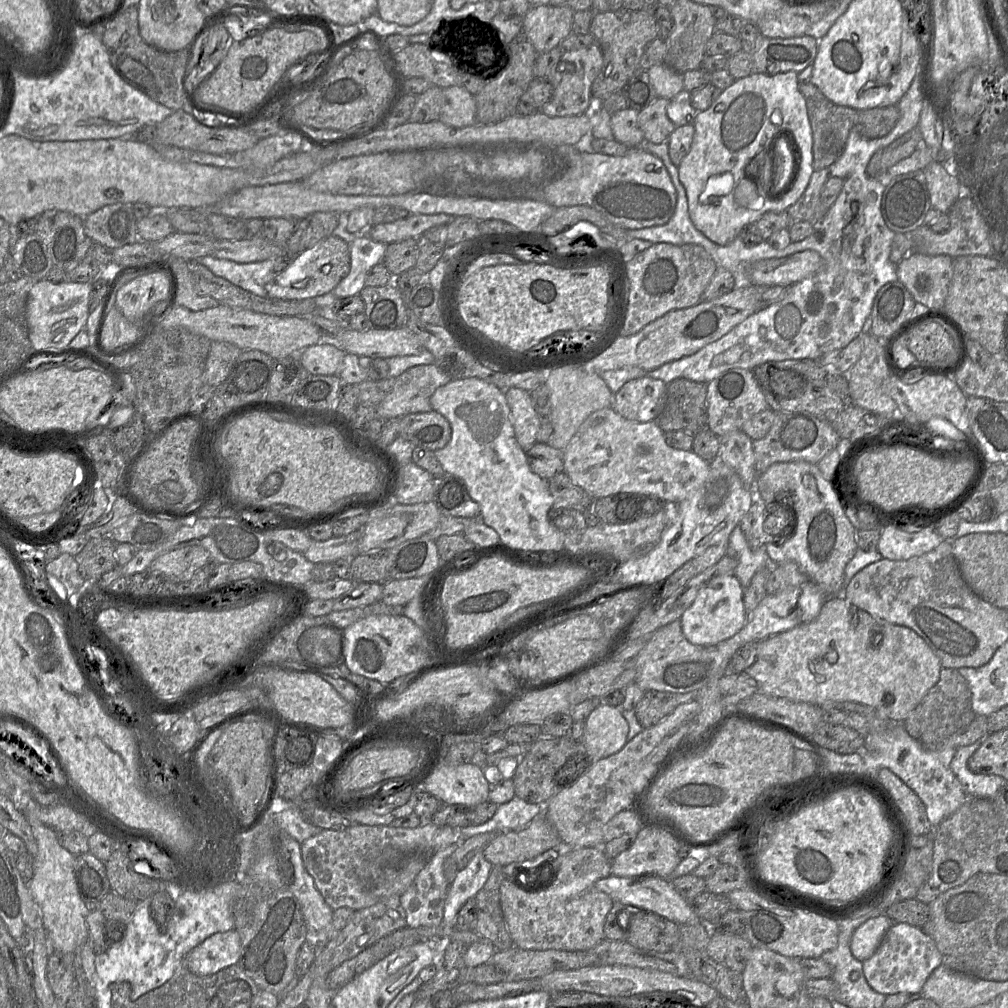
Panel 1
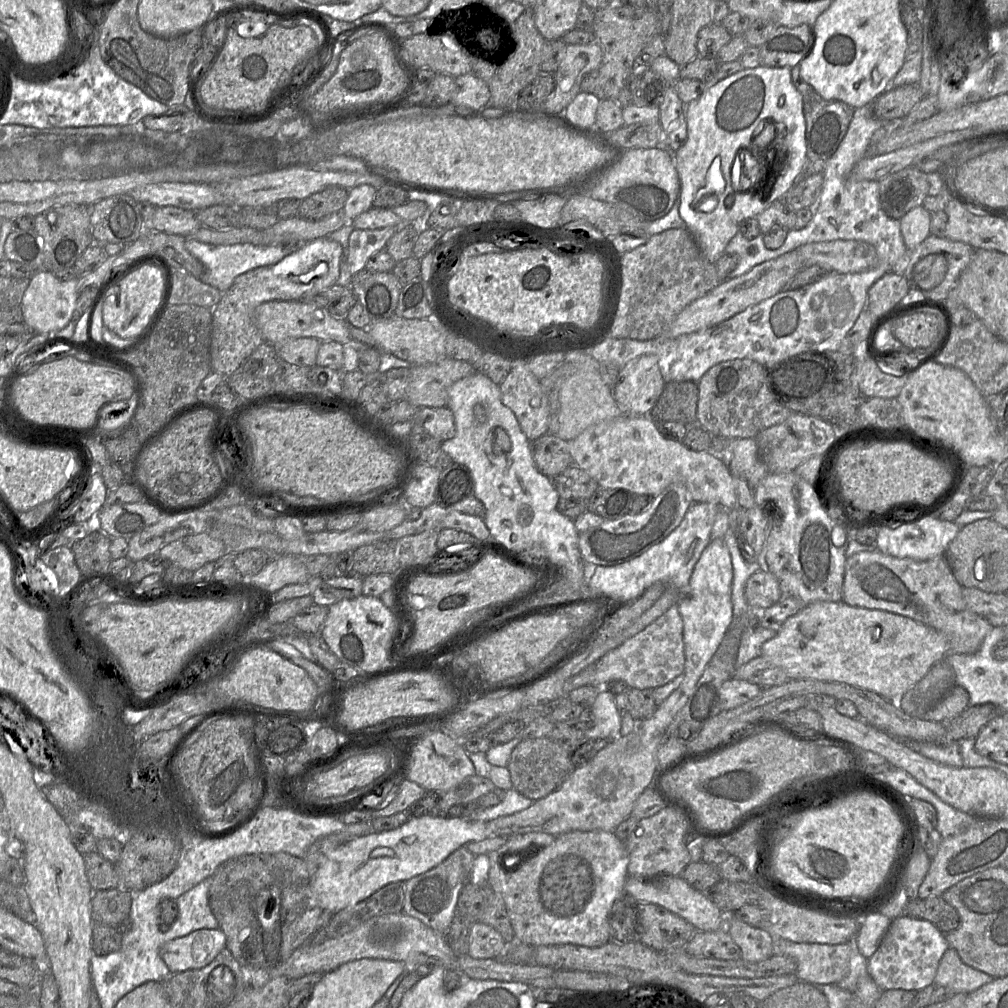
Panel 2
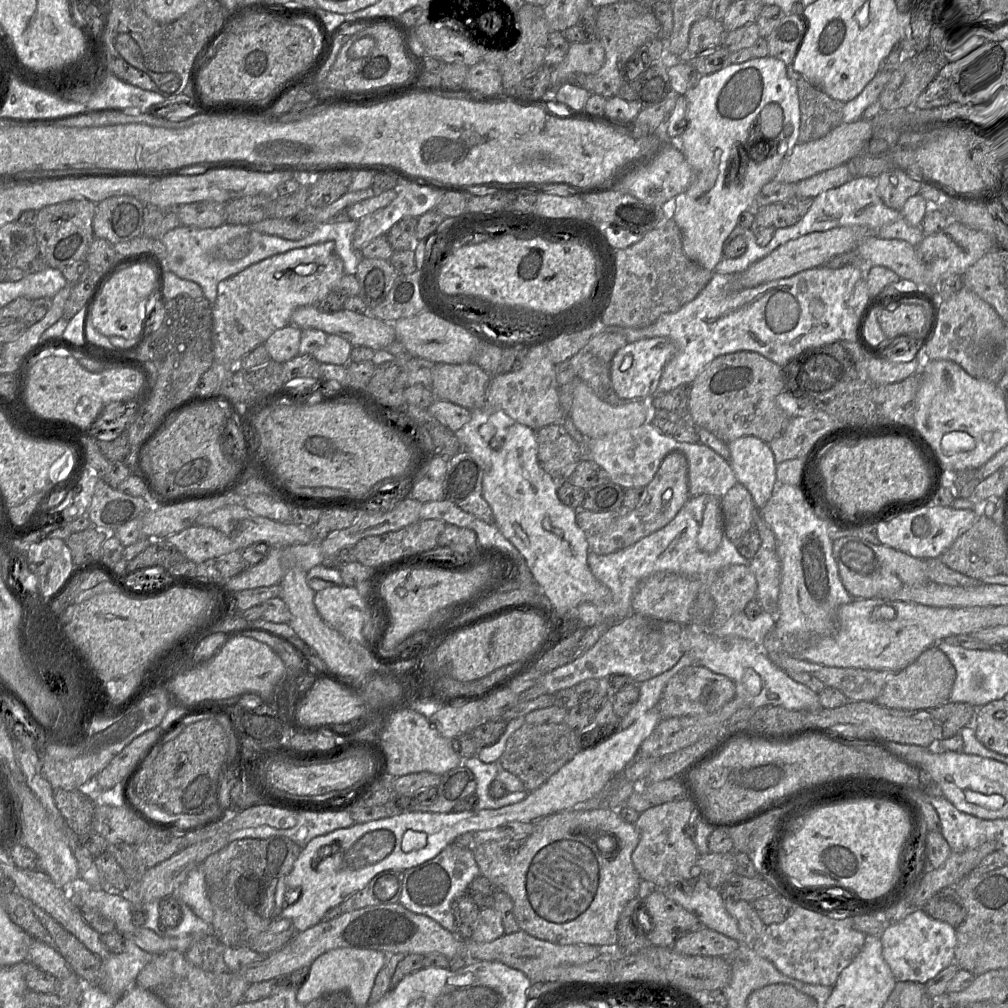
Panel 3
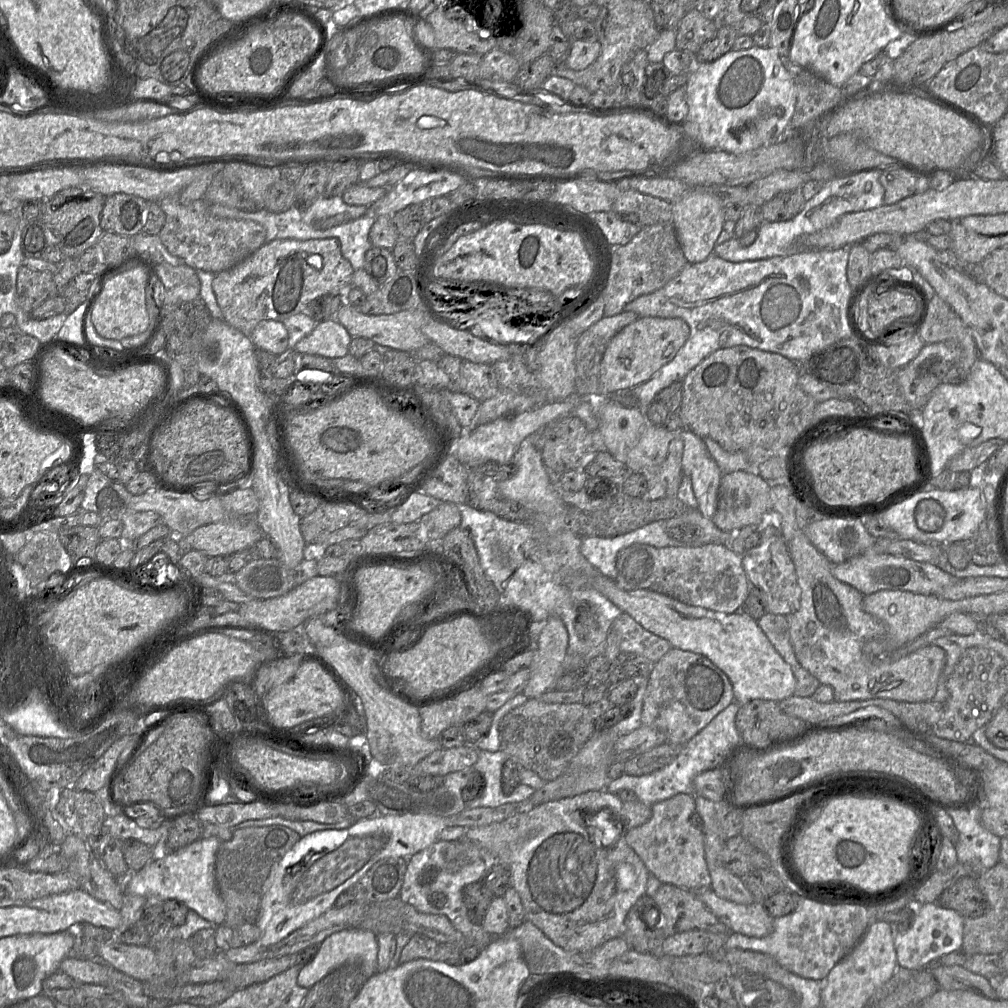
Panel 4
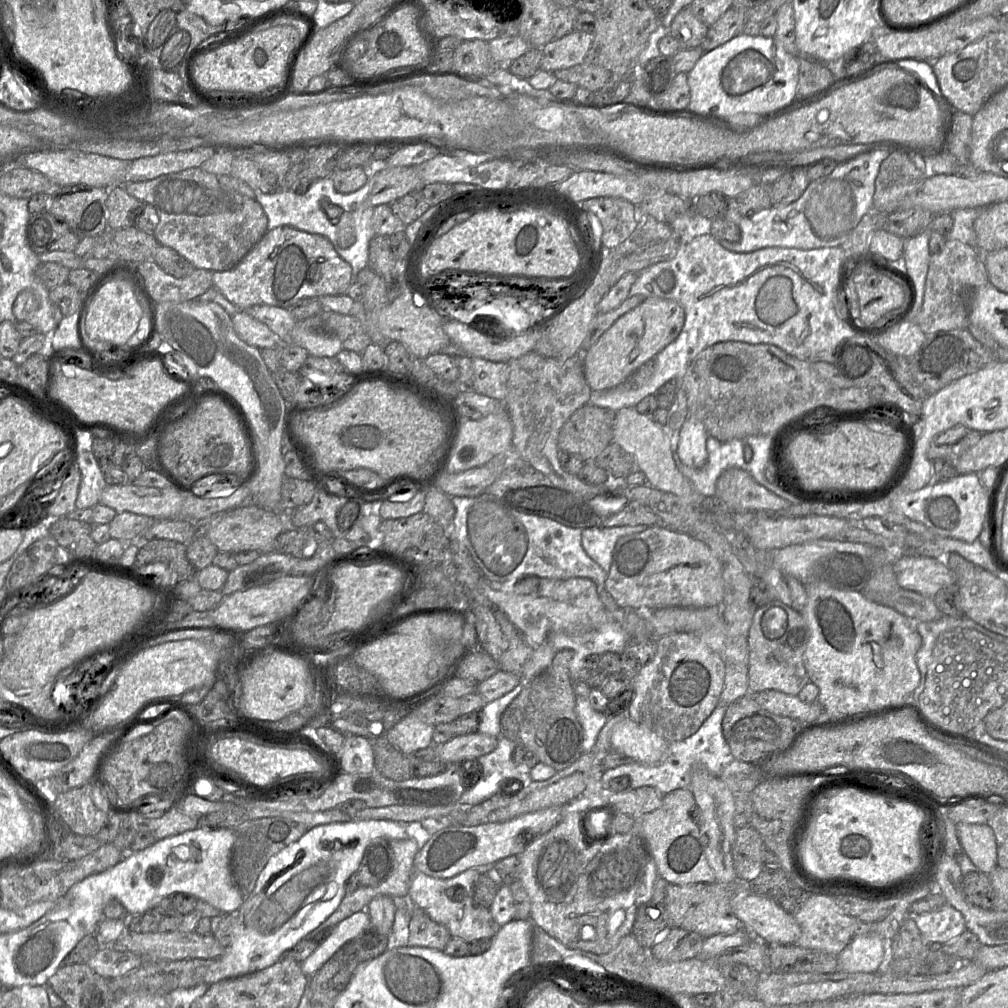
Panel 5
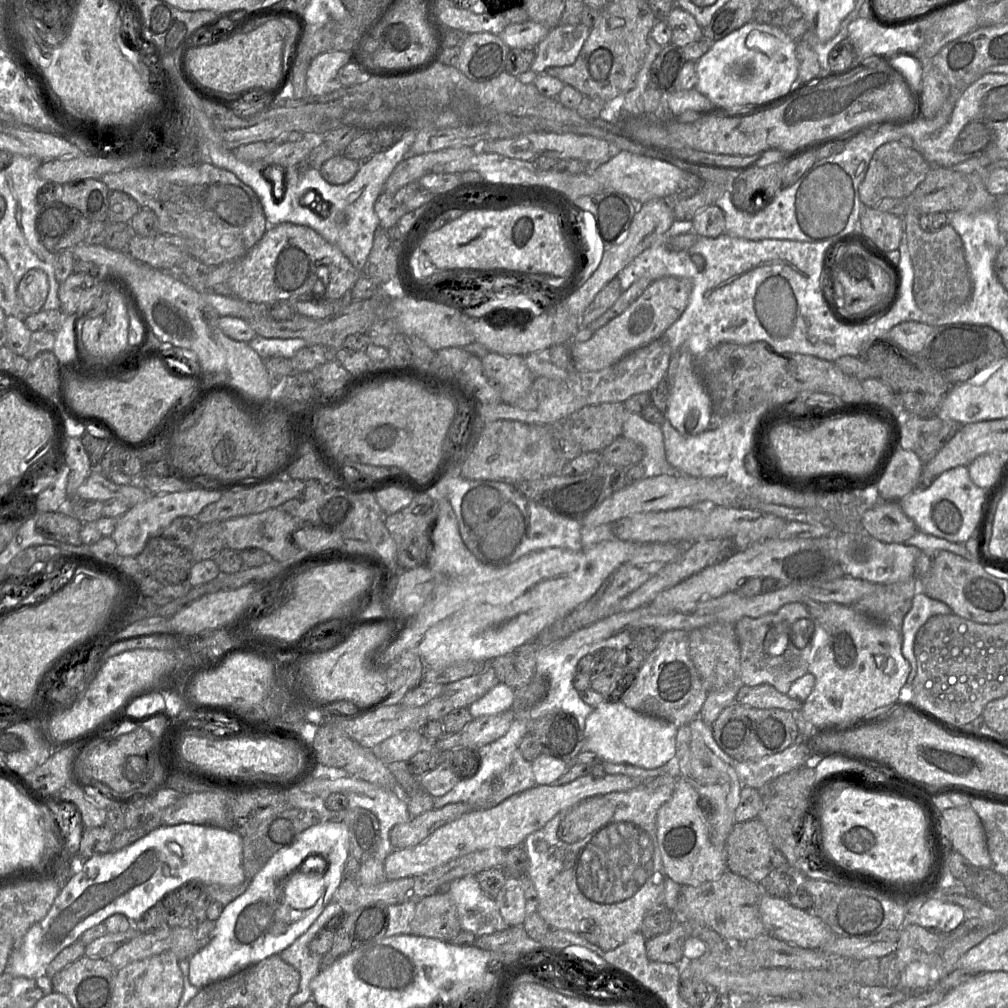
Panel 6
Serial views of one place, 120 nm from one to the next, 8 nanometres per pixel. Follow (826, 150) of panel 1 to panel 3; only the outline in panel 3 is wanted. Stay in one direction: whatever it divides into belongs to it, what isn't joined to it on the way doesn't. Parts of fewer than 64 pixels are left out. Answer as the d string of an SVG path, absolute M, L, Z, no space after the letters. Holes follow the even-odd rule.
M787 66L787 74L796 84L799 97L799 143L818 140L843 122L845 103L829 97L792 66Z

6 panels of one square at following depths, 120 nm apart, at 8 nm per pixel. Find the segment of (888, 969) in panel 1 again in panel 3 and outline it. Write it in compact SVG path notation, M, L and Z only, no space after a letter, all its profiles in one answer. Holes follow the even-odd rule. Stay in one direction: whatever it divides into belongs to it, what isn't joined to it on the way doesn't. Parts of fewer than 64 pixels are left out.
M917 908L896 924L886 925L880 939L883 958L896 982L912 981L925 985L944 968L955 963L956 929L930 917L923 908Z

